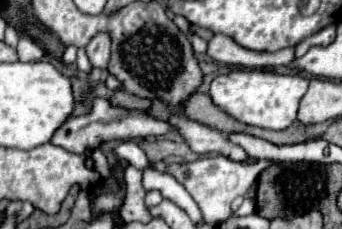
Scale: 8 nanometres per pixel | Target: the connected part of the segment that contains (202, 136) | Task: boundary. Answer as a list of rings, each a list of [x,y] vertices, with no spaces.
[[[172,116],[170,122],[184,136],[188,146],[198,154],[216,152],[216,154],[222,154],[222,156],[234,160],[234,162],[246,162],[248,160],[248,154],[244,152],[244,148],[232,144],[220,130],[212,130],[212,126],[192,122],[192,120],[186,120],[180,116]]]

